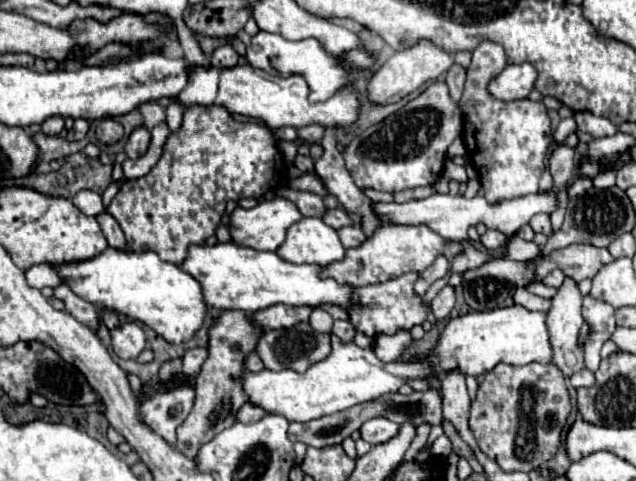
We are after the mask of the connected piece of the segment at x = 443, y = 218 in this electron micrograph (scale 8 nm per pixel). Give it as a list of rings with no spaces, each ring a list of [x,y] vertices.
[[[546,190],[546,192],[538,192],[538,194],[528,194],[528,196],[522,196],[522,198],[512,198],[512,200],[506,200],[506,202],[496,202],[496,204],[490,204],[486,198],[482,196],[474,196],[474,198],[464,198],[464,196],[450,196],[450,194],[438,194],[434,192],[432,196],[424,198],[424,200],[410,200],[410,202],[404,202],[404,204],[398,204],[398,202],[374,202],[374,214],[378,214],[378,220],[382,224],[406,224],[406,226],[430,226],[430,230],[434,230],[436,234],[444,236],[444,238],[450,238],[450,240],[466,240],[470,242],[476,249],[486,252],[493,256],[506,255],[506,249],[502,250],[488,250],[482,243],[472,241],[468,236],[468,228],[470,226],[478,226],[478,224],[484,224],[486,228],[492,228],[492,230],[498,230],[502,232],[504,236],[512,236],[518,232],[520,226],[528,224],[530,218],[534,214],[540,214],[540,212],[546,212],[546,214],[552,214],[556,208],[558,208],[558,194],[554,190]]]

